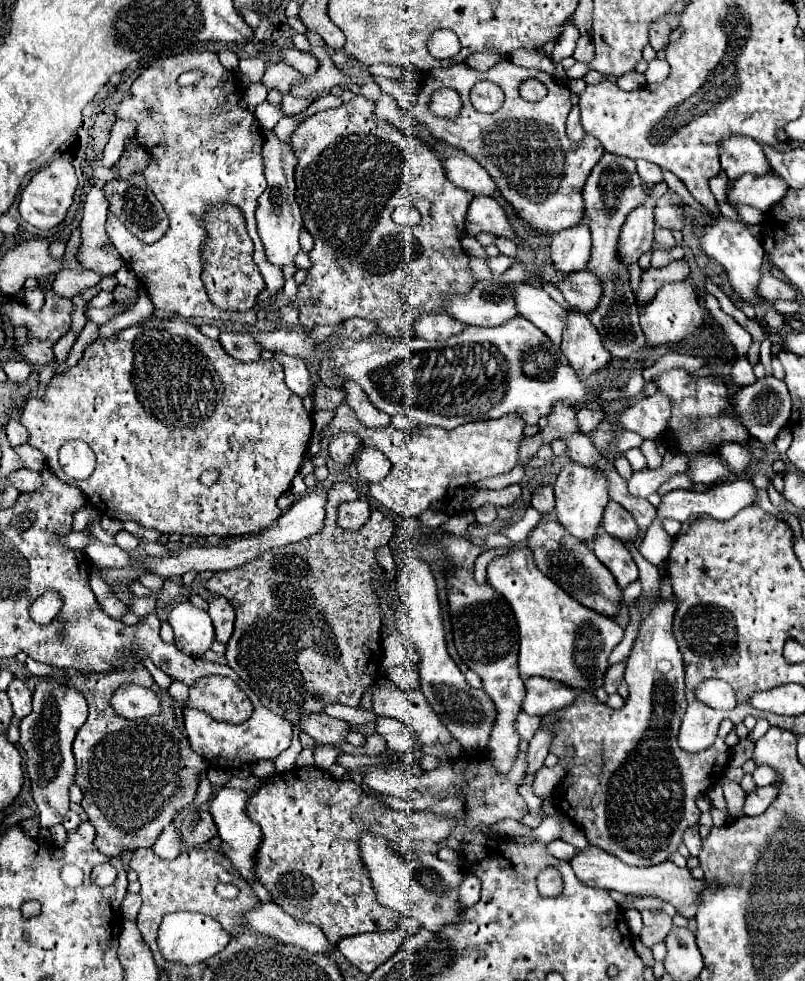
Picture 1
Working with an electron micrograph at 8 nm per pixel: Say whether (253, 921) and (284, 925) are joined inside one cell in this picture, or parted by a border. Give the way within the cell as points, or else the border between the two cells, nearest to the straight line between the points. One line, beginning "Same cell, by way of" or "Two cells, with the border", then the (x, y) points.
Same cell, by way of (281, 918)

